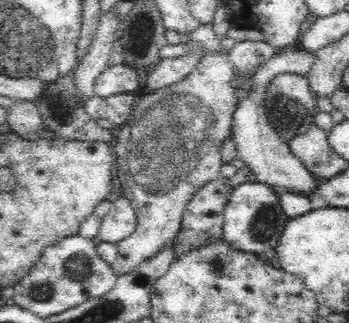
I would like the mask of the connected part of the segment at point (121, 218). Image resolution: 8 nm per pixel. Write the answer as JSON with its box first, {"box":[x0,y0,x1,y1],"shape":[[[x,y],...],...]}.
{"box":[99,195,136,243],"shape":[[[123,195],[109,203],[109,211],[103,216],[99,239],[102,242],[119,243],[136,228],[136,213],[131,202]]]}

